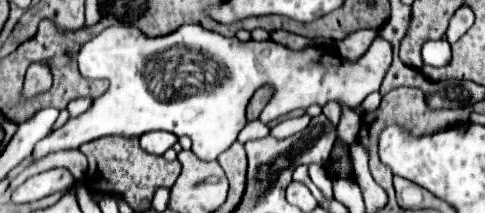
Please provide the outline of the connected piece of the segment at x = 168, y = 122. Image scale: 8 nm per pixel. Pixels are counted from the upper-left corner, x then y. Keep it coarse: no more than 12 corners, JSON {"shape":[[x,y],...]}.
{"shape":[[197,24],[81,46],[111,86],[33,150],[167,130],[217,160],[275,86],[265,124],[379,90],[391,44],[355,64]]}

